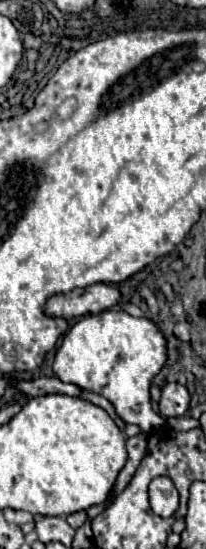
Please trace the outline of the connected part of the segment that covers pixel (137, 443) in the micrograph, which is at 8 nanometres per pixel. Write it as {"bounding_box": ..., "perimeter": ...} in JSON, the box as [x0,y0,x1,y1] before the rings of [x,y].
{"bounding_box":[113,432,147,496],"perimeter":[[[143,432],[137,434],[135,438],[129,438],[129,440],[127,440],[129,460],[127,460],[125,468],[121,470],[121,474],[119,474],[119,478],[117,478],[117,484],[115,484],[115,488],[113,488],[113,496],[117,496],[117,494],[129,484],[129,480],[131,480],[131,476],[135,474],[141,458],[145,456],[145,446],[147,446],[147,436],[145,436]]]}

